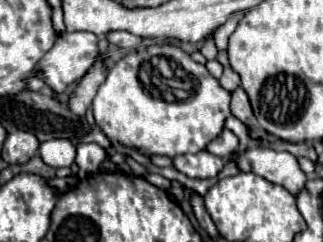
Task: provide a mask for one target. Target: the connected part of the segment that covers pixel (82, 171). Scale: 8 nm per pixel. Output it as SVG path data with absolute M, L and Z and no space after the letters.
M95 142L79 144L77 146L77 158L75 158L75 162L79 166L79 174L77 176L79 178L87 178L87 176L95 174L99 170L101 162L105 160L105 156L107 156L107 152Z

